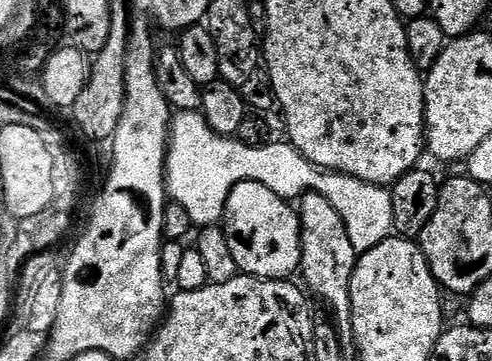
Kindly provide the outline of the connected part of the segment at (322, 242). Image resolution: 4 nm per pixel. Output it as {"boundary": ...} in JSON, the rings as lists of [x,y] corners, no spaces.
{"boundary":[[[313,191],[301,195],[298,200],[298,214],[300,217],[300,265],[298,271],[301,276],[304,274],[305,284],[303,283],[303,286],[309,292],[312,290],[332,310],[330,319],[339,332],[340,341],[344,345],[351,344],[352,310],[348,307],[350,305],[350,277],[356,268],[358,252],[350,245],[350,237],[346,233],[344,222],[338,217],[338,211],[334,209],[334,205],[330,205],[330,201],[326,201],[326,197]]]}

